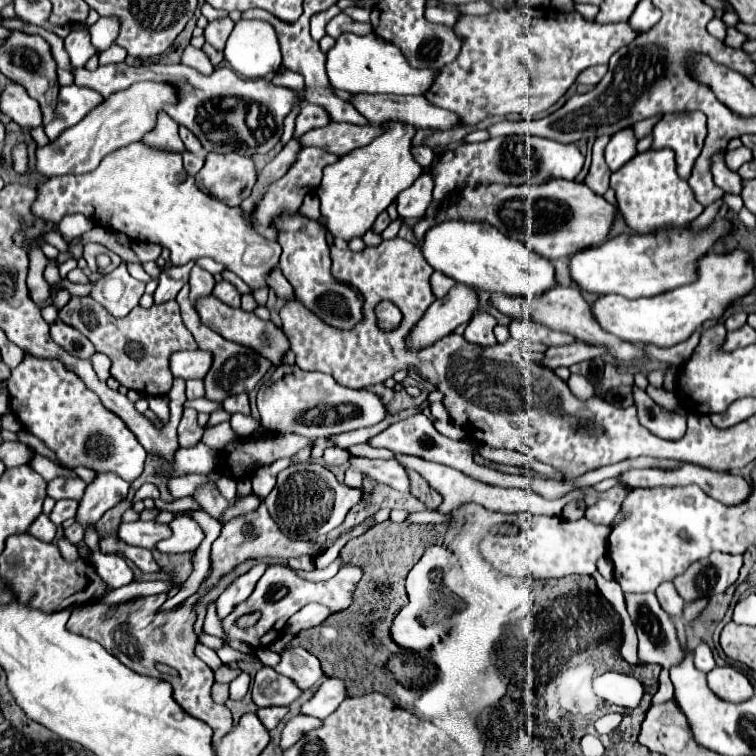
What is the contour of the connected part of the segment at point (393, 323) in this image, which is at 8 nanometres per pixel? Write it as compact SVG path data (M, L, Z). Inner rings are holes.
M381 301L375 307L375 315L377 315L377 321L379 321L379 329L385 332L397 328L403 318L399 308L391 301Z

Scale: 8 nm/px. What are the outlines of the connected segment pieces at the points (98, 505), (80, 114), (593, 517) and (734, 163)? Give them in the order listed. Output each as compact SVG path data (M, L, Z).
M97 473L93 483L87 485L87 493L79 501L77 509L77 521L87 527L89 523L95 523L101 519L101 515L115 507L119 501L127 497L129 483L123 481L115 473Z
M77 85L61 87L59 101L55 107L55 119L49 125L45 125L47 137L55 141L63 129L79 123L87 115L87 111L91 111L101 101L103 97L87 87L77 87Z
M597 501L593 507L589 507L585 511L585 517L591 521L591 523L609 525L615 517L615 513L619 511L619 503L613 503L613 501Z
M739 147L739 149L735 149L735 151L727 151L725 153L725 165L731 169L731 171L737 171L743 163L747 163L747 161L751 161L753 159L753 155L751 155L751 151L747 149L747 147Z

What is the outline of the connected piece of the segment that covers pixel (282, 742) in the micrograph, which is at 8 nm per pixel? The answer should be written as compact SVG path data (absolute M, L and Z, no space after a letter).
M297 715L297 717L291 717L283 731L281 731L281 739L279 739L279 749L289 749L291 745L295 745L307 731L311 731L313 727L319 727L321 721L315 719L315 717L307 717L307 715Z

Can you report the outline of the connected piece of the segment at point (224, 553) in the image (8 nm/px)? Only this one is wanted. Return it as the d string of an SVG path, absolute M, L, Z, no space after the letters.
M259 497L259 507L251 513L243 513L239 517L233 517L231 521L227 521L223 525L223 531L219 537L227 537L229 541L215 541L213 543L213 553L215 553L215 565L213 567L229 567L229 573L245 563L247 559L265 559L265 557L279 557L279 559L291 559L291 557L301 557L301 555L309 555L309 557L315 557L323 551L327 551L333 543L333 541L325 541L321 545L313 545L313 543L307 543L307 541L291 541L287 539L277 523L271 519L269 511L267 511L267 505L265 505L265 499Z

